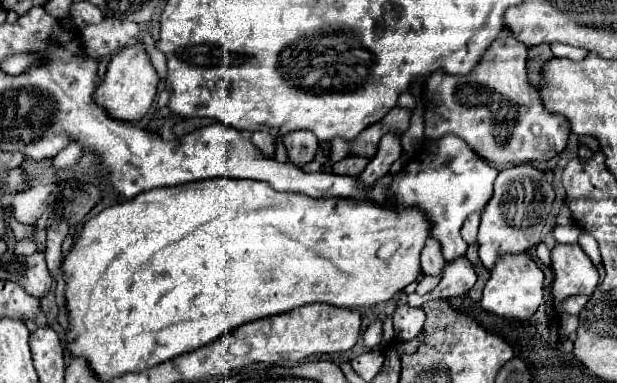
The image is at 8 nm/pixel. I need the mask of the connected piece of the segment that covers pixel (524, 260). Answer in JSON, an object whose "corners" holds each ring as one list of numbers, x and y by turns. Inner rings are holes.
{"corners":[[522,252,522,254,506,254,498,258,494,268,490,270,490,280,484,288,480,304,484,310,494,312,498,316,526,320,536,312,542,300,544,300,544,274,536,266,536,262,526,252]]}

